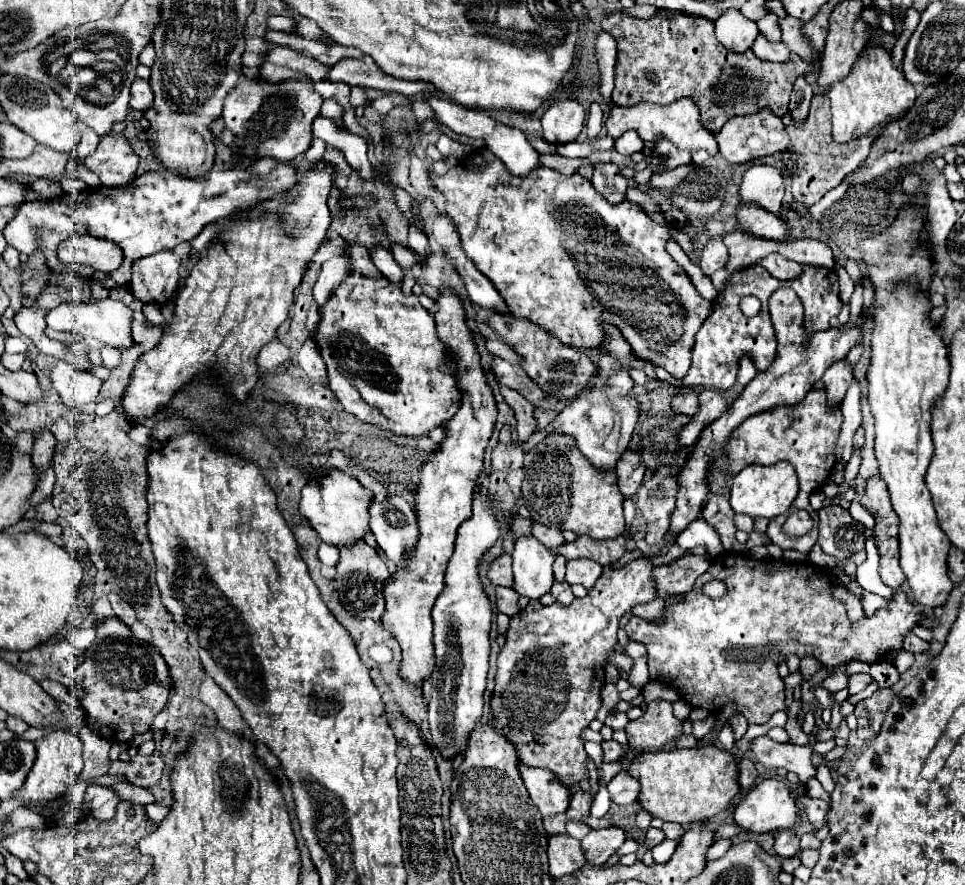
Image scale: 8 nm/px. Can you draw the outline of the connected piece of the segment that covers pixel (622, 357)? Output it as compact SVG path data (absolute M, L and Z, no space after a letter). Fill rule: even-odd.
M610 331L610 339L606 339L606 347L602 349L598 365L600 365L598 371L600 379L594 383L594 387L578 395L566 409L562 409L554 417L554 421L548 423L546 429L533 434L526 443L519 442L525 452L542 442L546 435L560 431L564 435L574 437L576 447L596 469L612 471L616 467L618 459L628 449L638 419L638 403L632 393L634 381L628 375L628 371L634 367L634 355L630 355L630 345L626 343L626 339L622 339L622 335L618 335L618 331Z

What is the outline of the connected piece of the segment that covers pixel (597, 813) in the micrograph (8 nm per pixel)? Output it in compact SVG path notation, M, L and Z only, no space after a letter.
M602 785L600 791L598 791L596 797L594 797L594 803L592 803L590 813L592 813L594 817L604 817L604 815L608 813L608 809L610 809L610 793L608 793L606 785Z

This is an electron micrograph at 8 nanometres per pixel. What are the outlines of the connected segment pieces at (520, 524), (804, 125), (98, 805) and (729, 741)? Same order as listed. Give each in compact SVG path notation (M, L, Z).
M514 515L512 519L510 519L510 523L512 523L512 531L514 531L514 537L518 539L520 535L529 535L531 533L532 528L532 519L530 518L522 518L520 515Z
M814 95L806 121L792 121L786 127L786 131L790 135L790 145L784 151L782 163L784 163L788 177L790 177L790 189L792 189L794 201L810 207L816 201L820 201L826 191L840 185L842 179L868 157L872 141L878 137L878 133L884 127L886 125L876 127L874 131L870 131L870 135L864 135L862 143L860 141L834 143L832 135L830 135L830 129L832 129L832 125L830 125L830 99L828 99L828 95Z
M90 785L84 797L84 809L96 819L110 819L116 815L116 805L120 803L118 793L106 785Z
M724 723L722 731L718 733L718 743L720 743L726 751L732 751L732 747L734 747L736 739L734 739L734 729L730 727L730 723Z

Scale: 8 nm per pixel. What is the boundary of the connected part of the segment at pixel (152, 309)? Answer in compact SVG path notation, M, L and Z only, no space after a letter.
M156 301L144 303L144 309L142 311L144 311L144 317L146 317L148 323L152 323L152 325L162 325L164 323L164 319L160 315L160 305Z

